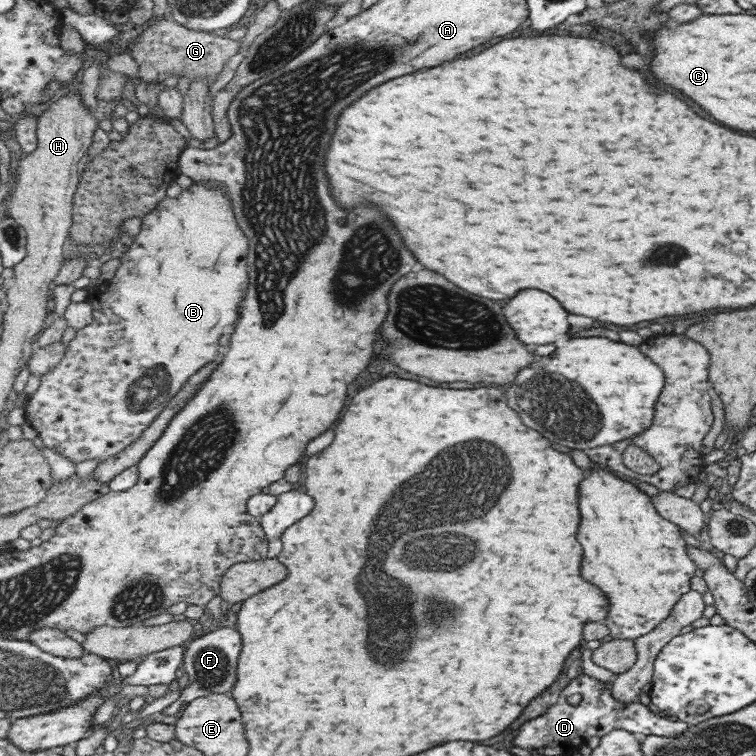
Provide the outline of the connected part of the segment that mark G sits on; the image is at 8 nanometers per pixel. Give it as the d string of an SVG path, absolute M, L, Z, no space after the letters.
M163 19L138 35L137 43L131 47L131 56L139 64L140 81L145 83L161 82L170 74L175 74L185 75L191 82L193 79L205 79L211 84L239 48L241 41L225 38L221 33L195 31L175 20Z

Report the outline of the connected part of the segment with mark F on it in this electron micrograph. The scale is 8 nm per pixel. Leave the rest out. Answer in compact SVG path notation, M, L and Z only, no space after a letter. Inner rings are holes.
M220 628L193 639L186 650L183 664L191 684L181 691L179 700L187 704L213 694L231 694L233 688L236 687L238 664L243 650L244 637L237 628Z

